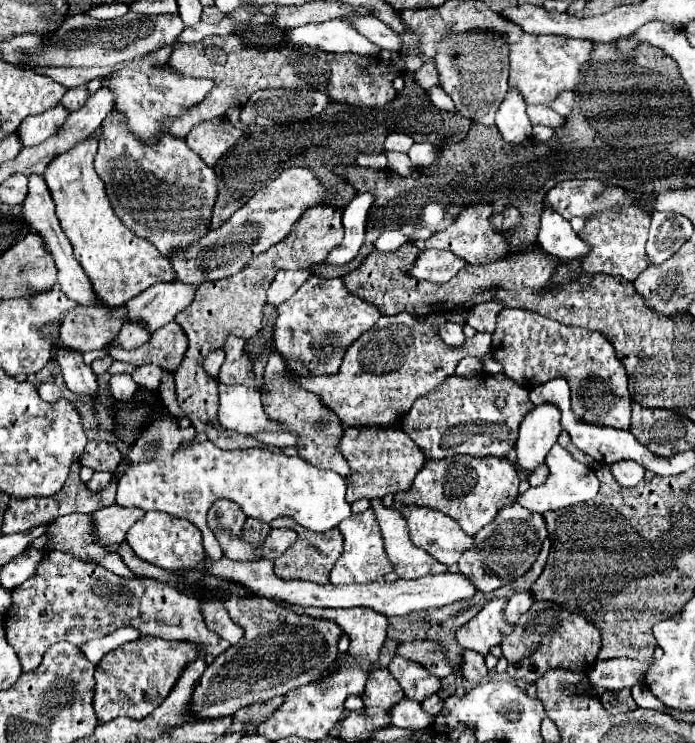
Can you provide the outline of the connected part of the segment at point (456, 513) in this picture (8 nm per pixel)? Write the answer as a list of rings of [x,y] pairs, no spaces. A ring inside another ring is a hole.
[[[455,455],[451,459],[437,459],[437,461],[427,459],[423,469],[417,473],[411,489],[397,493],[395,503],[403,507],[419,505],[441,511],[451,519],[455,519],[465,533],[475,535],[495,519],[495,515],[503,505],[515,503],[519,495],[517,493],[519,483],[521,479],[515,467],[507,459],[497,457],[475,459],[469,455]]]

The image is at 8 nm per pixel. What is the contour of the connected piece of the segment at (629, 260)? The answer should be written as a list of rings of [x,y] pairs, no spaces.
[[[623,207],[621,213],[615,211],[603,211],[591,219],[587,219],[585,229],[579,233],[581,239],[587,239],[591,243],[591,255],[583,259],[583,263],[567,263],[565,267],[559,267],[553,283],[561,283],[565,279],[577,277],[581,271],[585,273],[607,273],[607,275],[621,275],[627,281],[635,281],[643,269],[647,269],[647,257],[645,257],[645,243],[649,233],[651,217],[639,207]]]

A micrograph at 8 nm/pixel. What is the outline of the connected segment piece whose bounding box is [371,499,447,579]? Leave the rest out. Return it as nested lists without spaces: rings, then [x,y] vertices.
[[[371,499],[371,509],[375,511],[375,519],[383,533],[385,553],[399,579],[417,579],[429,573],[447,571],[443,563],[411,543],[407,521],[399,511],[385,507],[383,499]]]

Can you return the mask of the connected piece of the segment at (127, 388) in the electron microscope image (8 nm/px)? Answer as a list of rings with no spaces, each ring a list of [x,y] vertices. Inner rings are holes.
[[[111,375],[111,393],[117,401],[131,401],[139,391],[139,385],[131,379],[131,375]]]

